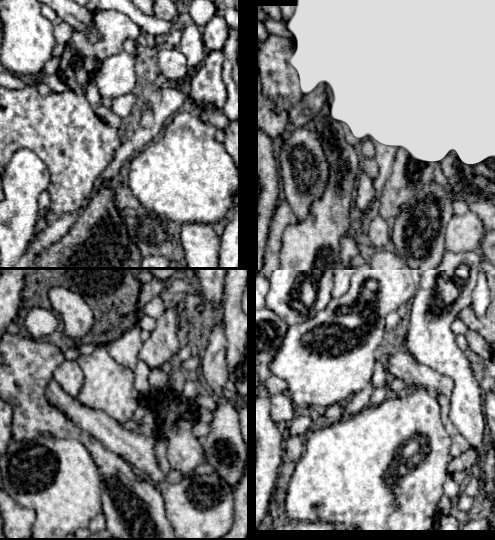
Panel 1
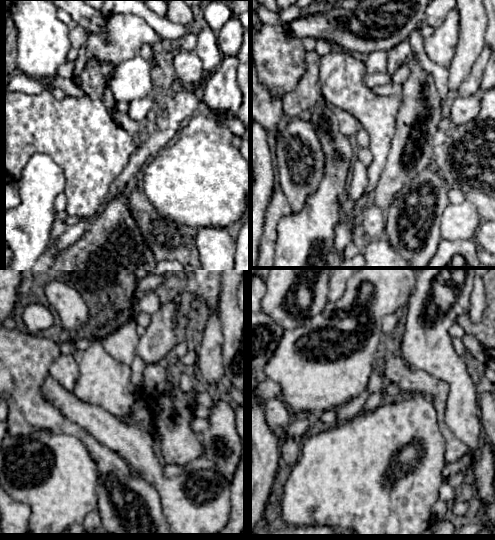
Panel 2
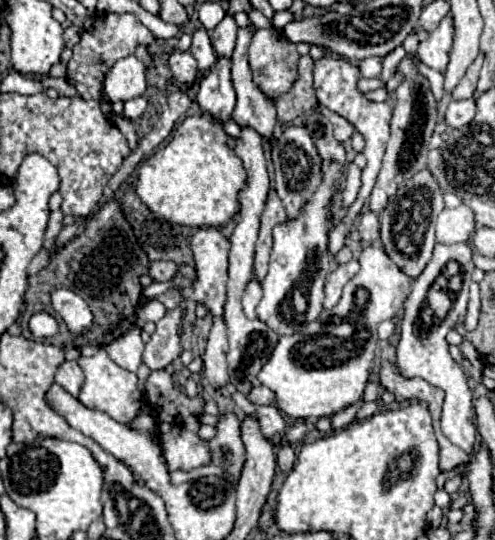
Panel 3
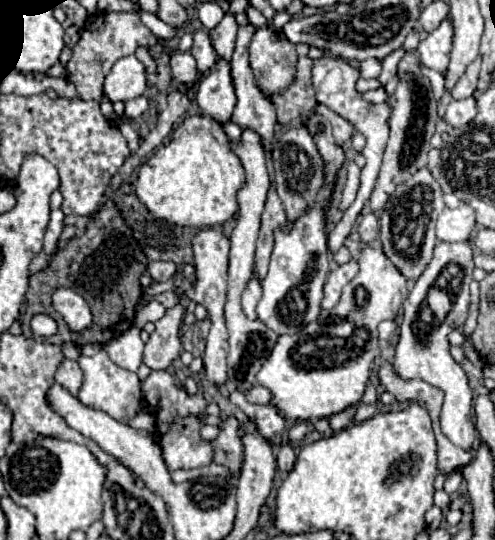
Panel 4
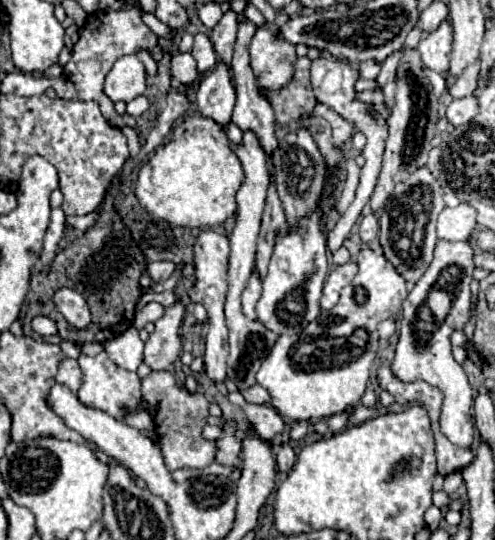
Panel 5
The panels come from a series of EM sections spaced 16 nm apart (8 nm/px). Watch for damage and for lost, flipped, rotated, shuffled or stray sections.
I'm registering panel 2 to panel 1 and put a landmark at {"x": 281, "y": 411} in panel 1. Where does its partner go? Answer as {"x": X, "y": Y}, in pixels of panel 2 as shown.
{"x": 277, "y": 414}

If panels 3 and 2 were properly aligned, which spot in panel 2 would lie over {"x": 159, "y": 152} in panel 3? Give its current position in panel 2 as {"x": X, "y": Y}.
{"x": 165, "y": 152}

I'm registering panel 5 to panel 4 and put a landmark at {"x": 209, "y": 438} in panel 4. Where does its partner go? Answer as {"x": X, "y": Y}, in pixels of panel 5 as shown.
{"x": 209, "y": 438}

